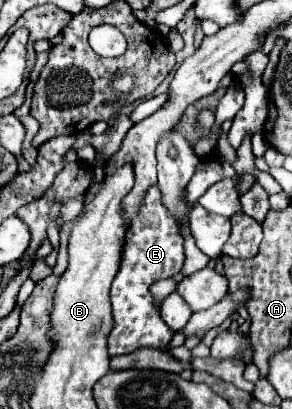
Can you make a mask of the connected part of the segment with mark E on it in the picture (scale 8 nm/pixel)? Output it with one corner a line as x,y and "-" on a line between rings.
152,187
148,189
146,199
140,205
138,217
132,221
126,233
124,257
120,263
120,271
112,283
110,299
112,299
114,327
108,337
110,355
132,353
140,347
162,349
170,343
174,331
158,315
158,309
154,307
148,287
156,279
166,279
178,273
182,269
182,263
184,263
184,249
182,249
182,237
178,235
178,225
162,205
158,187

